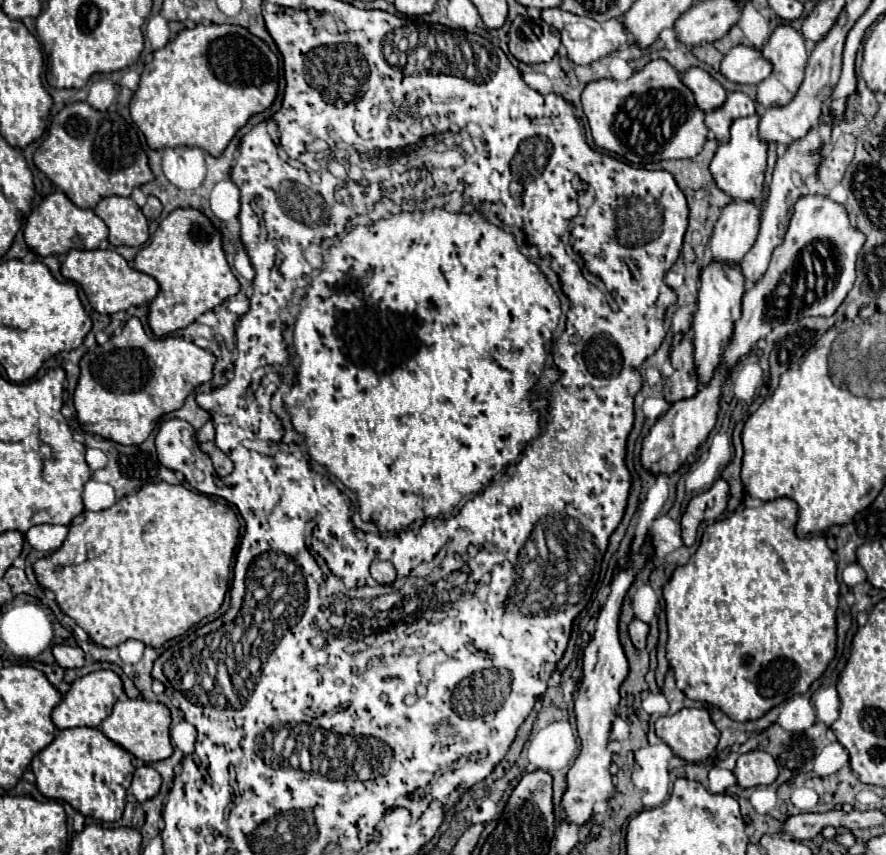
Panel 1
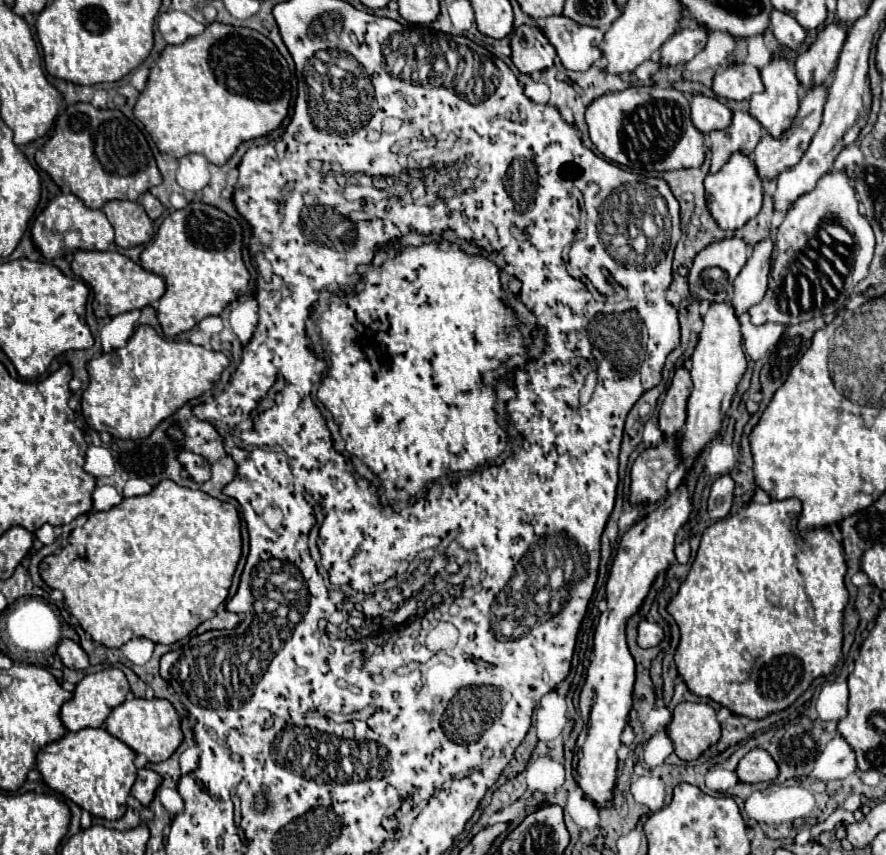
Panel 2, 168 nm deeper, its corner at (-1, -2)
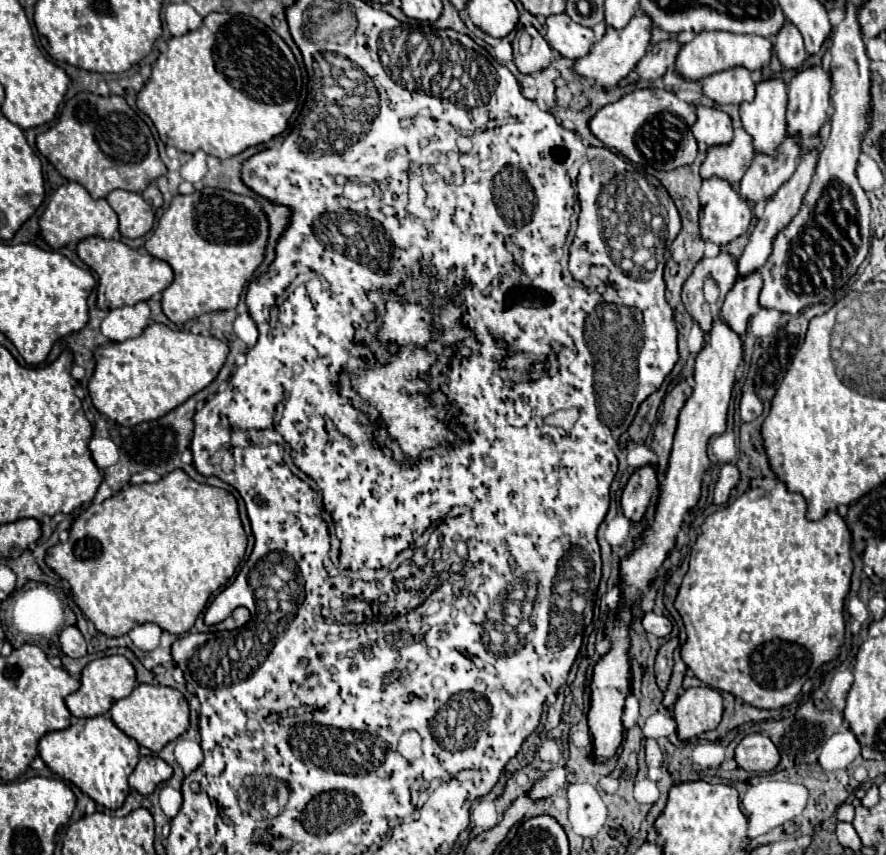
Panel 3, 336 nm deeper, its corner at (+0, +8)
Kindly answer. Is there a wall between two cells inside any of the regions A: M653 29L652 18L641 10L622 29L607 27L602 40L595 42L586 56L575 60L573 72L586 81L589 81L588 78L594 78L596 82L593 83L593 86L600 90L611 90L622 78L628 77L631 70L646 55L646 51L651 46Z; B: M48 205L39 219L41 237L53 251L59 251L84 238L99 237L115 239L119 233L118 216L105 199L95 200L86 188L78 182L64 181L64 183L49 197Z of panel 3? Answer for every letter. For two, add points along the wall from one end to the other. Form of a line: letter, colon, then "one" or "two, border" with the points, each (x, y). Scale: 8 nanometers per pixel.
A: one
B: one

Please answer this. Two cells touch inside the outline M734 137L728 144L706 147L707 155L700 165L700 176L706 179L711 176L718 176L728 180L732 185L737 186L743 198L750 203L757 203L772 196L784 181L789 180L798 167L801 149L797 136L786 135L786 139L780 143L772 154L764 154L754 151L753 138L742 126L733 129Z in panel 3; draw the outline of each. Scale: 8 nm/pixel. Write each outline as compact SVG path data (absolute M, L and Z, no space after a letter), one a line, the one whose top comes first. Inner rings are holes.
M742 126L733 129L734 137L728 144L706 147L707 155L700 165L700 176L718 176L738 186L754 157L753 138Z
M786 135L772 154L755 152L750 167L737 186L743 198L757 203L772 196L798 167L803 149L797 136Z

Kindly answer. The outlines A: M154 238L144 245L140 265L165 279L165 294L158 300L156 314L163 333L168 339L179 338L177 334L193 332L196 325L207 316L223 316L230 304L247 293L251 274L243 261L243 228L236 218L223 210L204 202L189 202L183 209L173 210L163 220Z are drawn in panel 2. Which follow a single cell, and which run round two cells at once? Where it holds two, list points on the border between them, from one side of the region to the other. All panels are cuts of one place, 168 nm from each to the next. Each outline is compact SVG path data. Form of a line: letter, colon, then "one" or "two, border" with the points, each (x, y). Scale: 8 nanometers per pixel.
A: one

